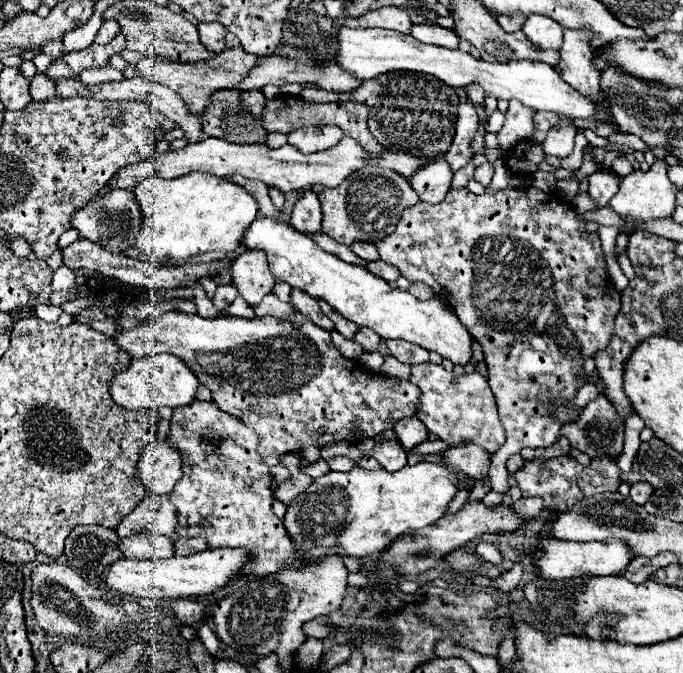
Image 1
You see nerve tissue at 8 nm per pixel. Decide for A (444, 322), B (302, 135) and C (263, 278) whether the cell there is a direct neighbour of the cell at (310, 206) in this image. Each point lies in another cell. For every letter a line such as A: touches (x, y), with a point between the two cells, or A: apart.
A: touches (298, 229)
B: apart
C: apart

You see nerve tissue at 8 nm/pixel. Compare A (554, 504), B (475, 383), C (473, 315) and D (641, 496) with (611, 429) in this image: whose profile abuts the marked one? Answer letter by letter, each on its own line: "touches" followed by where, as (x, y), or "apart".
A: touches (604, 455)
B: apart
C: touches (569, 422)
D: apart

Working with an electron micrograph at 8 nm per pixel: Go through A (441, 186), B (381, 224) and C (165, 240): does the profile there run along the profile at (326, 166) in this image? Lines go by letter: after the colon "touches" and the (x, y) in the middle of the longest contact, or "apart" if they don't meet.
A: touches (419, 167)
B: touches (344, 179)
C: touches (179, 176)

